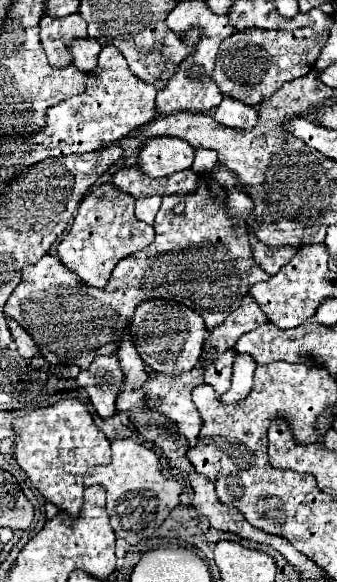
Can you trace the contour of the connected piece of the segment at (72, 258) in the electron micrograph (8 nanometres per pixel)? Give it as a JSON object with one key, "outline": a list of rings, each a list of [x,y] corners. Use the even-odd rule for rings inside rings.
{"outline":[[[106,181],[80,203],[72,221],[72,231],[58,245],[58,259],[90,287],[104,287],[120,259],[142,251],[152,241],[154,227],[136,219],[134,197],[112,189],[112,183]]]}

